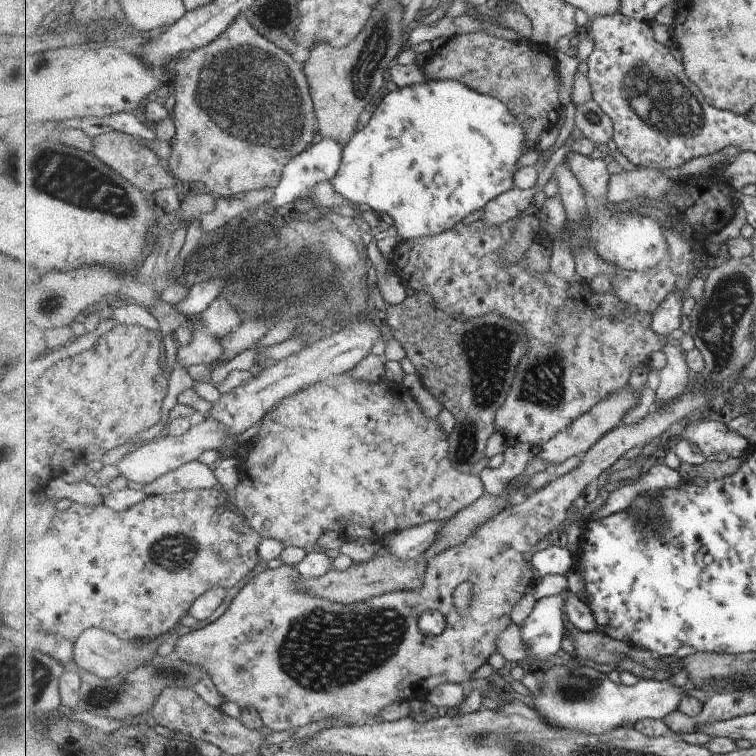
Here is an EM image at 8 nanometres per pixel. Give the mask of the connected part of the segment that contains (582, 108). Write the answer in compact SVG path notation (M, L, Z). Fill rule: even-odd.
M594 98L576 107L574 122L598 148L614 147L614 122Z

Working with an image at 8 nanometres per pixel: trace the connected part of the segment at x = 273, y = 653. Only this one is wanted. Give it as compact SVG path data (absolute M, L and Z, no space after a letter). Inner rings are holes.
M689 384L686 393L674 403L659 409L651 406L648 415L639 423L630 426L621 424L607 433L579 458L577 467L489 519L464 543L429 559L422 589L393 591L344 605L297 590L295 579L301 574L296 565L283 563L276 569L262 568L216 621L174 640L173 655L201 669L204 676L213 680L213 686L225 700L239 707L253 707L259 712L263 724L277 732L307 726L323 718L335 718L330 727L355 723L365 725L391 702L428 698L432 689L445 683L465 685L471 682L483 664L491 664L491 656L499 650L497 638L501 630L505 632L513 624L513 608L518 600L521 602L536 576L532 560L538 553L535 549L537 542L566 526L573 505L582 500L586 486L595 483L607 468L611 470L627 450L663 437L672 428L671 424L685 418L695 408L703 410L715 396L717 393L707 388L693 393ZM467 581L474 584L476 591L473 608L462 615L454 602L454 594L457 587ZM433 609L443 612L448 620L447 628L434 637L423 634L418 625L420 616L426 610Z

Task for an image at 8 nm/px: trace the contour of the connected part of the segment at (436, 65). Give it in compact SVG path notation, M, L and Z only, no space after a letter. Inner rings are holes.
M486 31L462 34L448 39L426 60L426 80L451 79L469 84L471 88L493 94L502 100L526 128L531 148L538 148L541 134L560 123L559 84L555 76L558 66L547 46L529 41L515 42L488 35Z

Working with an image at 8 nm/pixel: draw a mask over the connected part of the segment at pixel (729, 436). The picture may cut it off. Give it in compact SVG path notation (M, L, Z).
M700 421L687 424L677 440L686 440L705 455L726 452L731 458L739 458L749 452L749 440L739 432L731 430L727 421Z

